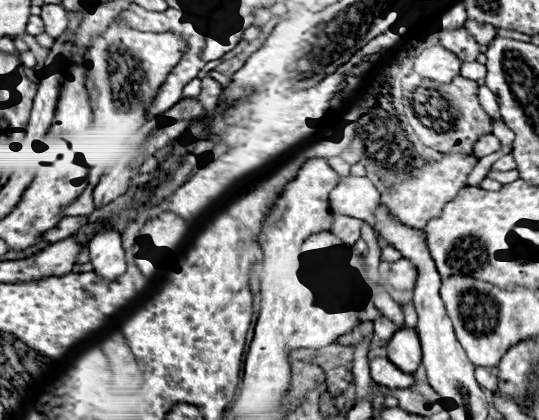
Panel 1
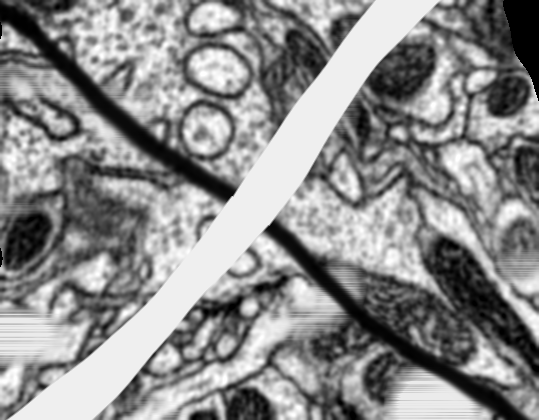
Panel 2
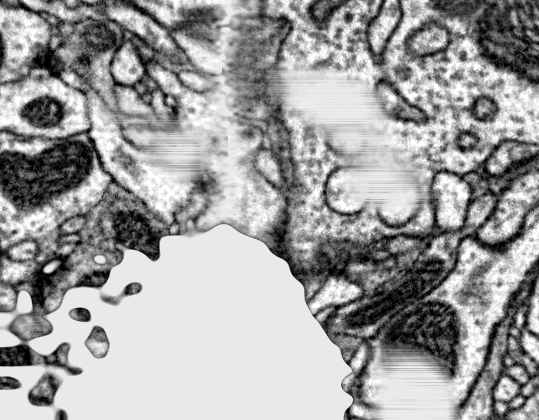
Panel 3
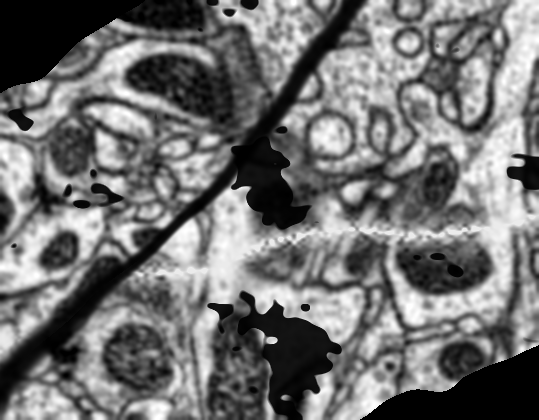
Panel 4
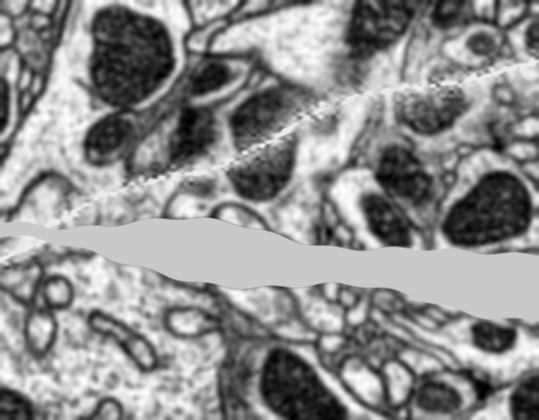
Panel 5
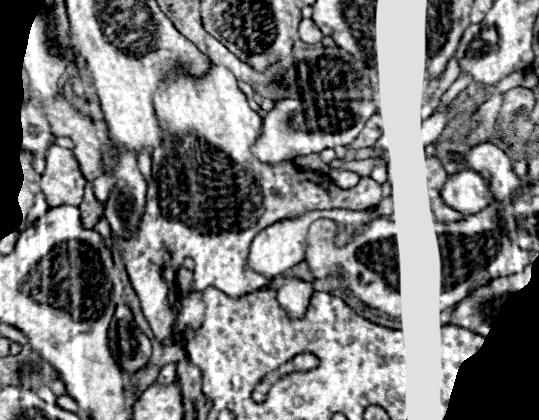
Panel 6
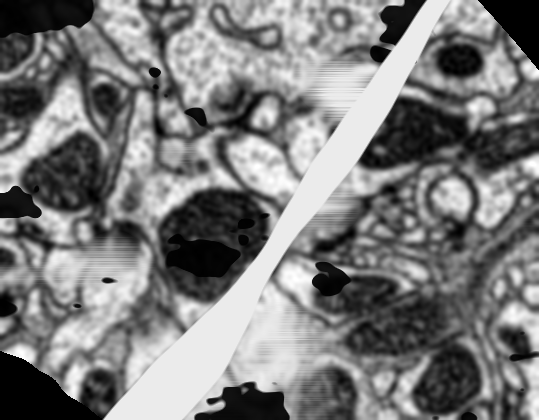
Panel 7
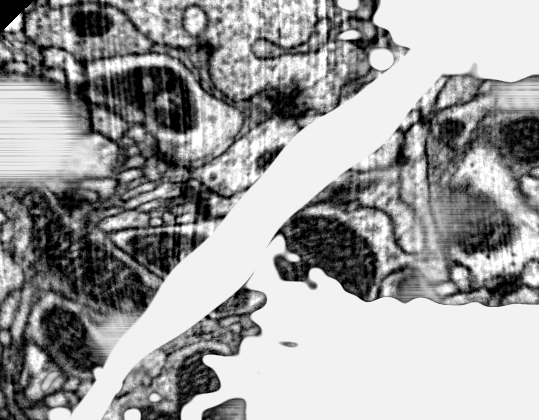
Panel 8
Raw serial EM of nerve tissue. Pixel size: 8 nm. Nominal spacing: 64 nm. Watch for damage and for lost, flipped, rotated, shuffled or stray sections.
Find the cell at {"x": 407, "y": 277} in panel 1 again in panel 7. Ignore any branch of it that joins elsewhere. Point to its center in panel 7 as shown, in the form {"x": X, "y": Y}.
{"x": 409, "y": 266}

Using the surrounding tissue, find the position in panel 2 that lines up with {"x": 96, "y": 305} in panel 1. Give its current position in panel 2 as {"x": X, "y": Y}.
{"x": 152, "y": 13}

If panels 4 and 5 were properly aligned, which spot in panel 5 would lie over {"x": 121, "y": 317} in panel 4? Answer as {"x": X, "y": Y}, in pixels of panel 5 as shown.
{"x": 429, "y": 140}

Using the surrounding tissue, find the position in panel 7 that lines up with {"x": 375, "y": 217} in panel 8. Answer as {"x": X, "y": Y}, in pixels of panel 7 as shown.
{"x": 169, "y": 185}

